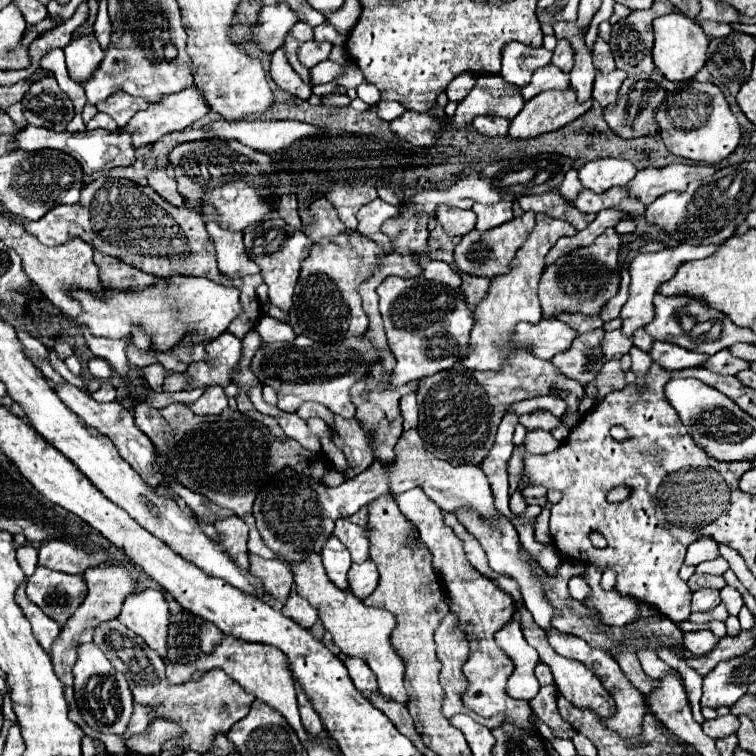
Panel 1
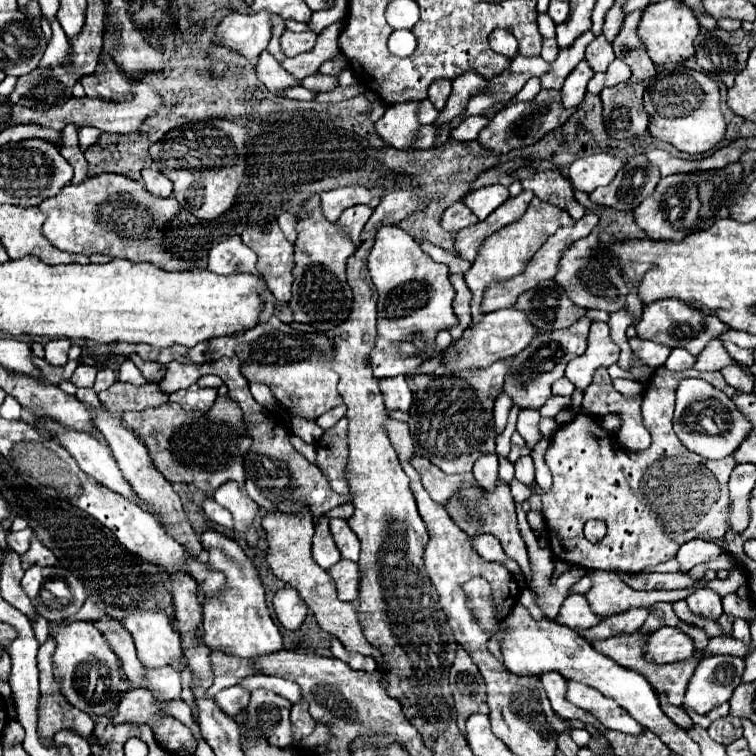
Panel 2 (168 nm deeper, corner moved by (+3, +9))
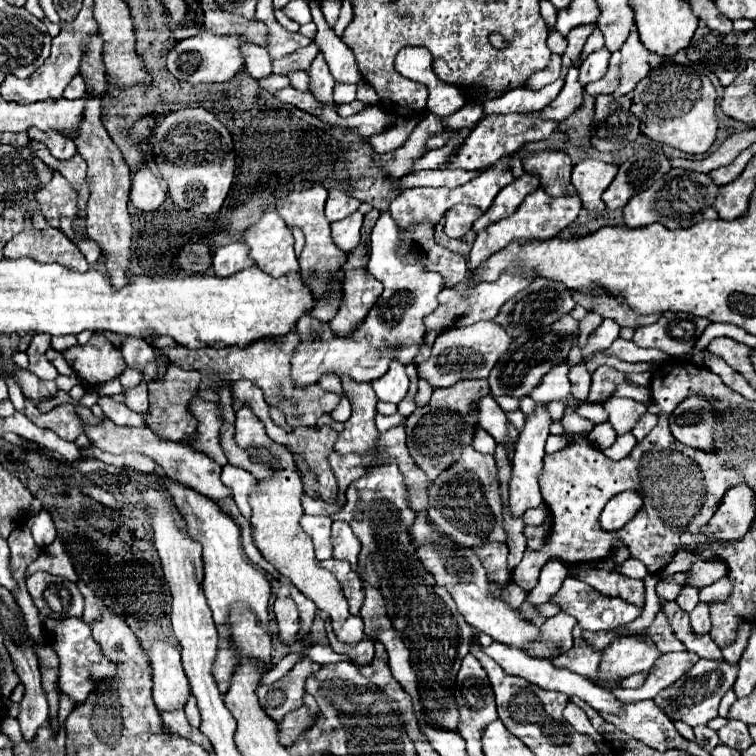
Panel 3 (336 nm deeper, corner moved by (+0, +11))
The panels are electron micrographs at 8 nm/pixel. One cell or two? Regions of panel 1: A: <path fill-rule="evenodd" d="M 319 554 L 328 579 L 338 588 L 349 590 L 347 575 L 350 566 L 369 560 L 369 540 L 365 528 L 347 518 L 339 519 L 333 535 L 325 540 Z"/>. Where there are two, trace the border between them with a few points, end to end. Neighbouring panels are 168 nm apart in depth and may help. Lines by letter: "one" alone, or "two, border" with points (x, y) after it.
A: two, border (332, 535), (346, 548), (352, 562)

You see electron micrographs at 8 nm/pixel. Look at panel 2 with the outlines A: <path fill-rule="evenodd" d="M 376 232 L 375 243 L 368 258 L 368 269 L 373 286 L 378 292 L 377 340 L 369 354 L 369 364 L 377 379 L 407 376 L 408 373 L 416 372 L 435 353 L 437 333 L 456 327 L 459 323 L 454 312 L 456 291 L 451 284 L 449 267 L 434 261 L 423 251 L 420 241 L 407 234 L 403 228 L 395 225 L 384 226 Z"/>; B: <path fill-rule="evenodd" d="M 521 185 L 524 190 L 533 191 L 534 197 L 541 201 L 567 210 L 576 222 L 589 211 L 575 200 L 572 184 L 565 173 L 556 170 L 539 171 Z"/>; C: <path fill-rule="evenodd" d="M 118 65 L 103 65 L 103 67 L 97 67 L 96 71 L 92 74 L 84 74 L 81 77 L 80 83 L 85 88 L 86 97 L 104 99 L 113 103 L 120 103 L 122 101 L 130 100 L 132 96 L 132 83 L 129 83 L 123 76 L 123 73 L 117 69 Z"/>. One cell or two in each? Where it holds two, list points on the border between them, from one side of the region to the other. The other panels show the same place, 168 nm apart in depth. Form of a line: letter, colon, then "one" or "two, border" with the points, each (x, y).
A: one
B: one
C: one

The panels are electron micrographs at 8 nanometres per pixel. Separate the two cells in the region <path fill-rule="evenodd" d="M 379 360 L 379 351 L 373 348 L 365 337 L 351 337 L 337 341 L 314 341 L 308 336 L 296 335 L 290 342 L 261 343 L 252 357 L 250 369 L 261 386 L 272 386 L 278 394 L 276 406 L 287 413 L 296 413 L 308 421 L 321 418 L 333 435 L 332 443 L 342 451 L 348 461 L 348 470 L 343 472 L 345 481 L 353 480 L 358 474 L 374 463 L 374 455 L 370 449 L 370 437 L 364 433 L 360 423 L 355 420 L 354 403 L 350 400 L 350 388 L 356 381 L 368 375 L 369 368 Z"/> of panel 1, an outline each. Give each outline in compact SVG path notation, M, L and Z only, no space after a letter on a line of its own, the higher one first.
M296 335L290 342L261 343L252 357L250 369L261 386L272 386L278 394L276 406L287 413L296 413L301 405L317 402L344 418L355 417L350 388L368 375L369 368L379 360L379 351L365 337L337 341L314 341Z
M317 402L304 403L296 414L307 421L312 418L321 418L327 424L333 435L333 445L342 451L348 461L348 470L343 472L345 481L353 480L374 463L370 437L364 433L355 417L348 419L336 415Z

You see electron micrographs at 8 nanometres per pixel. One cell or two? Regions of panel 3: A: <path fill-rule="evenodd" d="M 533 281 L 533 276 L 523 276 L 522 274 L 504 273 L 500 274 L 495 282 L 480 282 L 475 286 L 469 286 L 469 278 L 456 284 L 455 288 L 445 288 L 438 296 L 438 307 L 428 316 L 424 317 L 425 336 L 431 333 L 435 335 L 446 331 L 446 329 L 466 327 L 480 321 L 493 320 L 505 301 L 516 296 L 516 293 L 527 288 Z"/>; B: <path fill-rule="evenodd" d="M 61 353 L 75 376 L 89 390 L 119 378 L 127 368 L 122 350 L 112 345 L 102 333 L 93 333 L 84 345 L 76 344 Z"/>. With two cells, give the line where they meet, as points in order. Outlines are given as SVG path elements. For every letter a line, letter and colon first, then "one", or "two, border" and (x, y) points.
A: one
B: one

